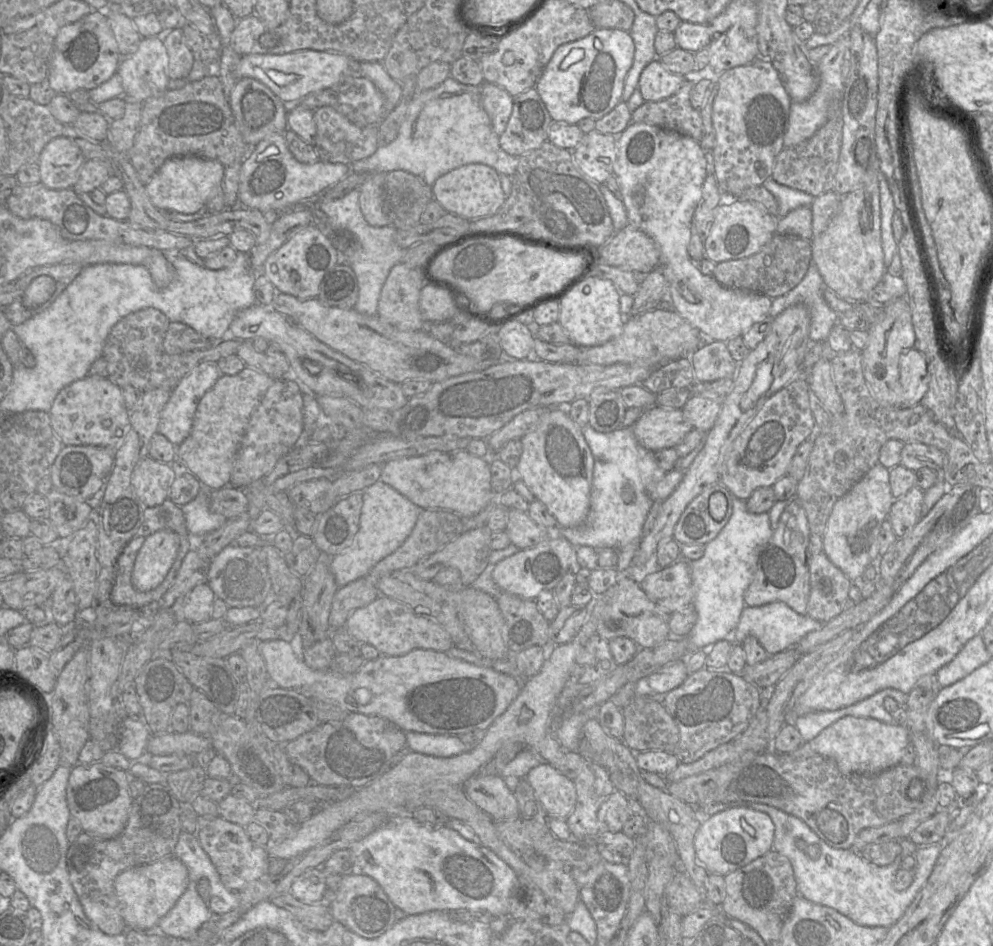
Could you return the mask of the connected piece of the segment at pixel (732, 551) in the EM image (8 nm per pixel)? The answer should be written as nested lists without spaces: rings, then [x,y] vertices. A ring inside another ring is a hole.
[[[734,497],[732,515],[718,535],[705,545],[700,559],[690,561],[694,588],[693,605],[697,620],[687,637],[691,652],[708,649],[715,642],[730,638],[744,609],[744,593],[756,568],[758,552],[772,536],[768,512],[751,513],[746,501]]]

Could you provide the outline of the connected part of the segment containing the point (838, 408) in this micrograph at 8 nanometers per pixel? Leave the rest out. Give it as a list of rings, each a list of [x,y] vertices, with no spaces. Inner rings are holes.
[[[822,358],[814,364],[807,383],[830,416],[841,416],[844,406],[833,381],[829,360]]]

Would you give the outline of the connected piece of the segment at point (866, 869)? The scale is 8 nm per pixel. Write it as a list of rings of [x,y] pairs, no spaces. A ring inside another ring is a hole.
[[[735,801],[701,805],[695,809],[701,811],[701,819],[703,820],[733,807],[748,807],[765,812],[770,816],[775,825],[772,849],[790,860],[794,870],[797,890],[801,896],[813,903],[831,907],[857,924],[864,926],[885,926],[890,928],[896,923],[927,882],[943,848],[942,842],[930,843],[929,846],[920,847],[922,845],[913,843],[909,838],[899,839],[902,846],[901,854],[891,864],[878,866],[865,859],[861,852],[829,846],[803,820],[767,804]],[[797,839],[805,841],[808,845],[818,847],[820,850],[819,857],[816,859],[810,858],[804,850],[797,846]],[[912,854],[916,858],[914,881],[907,889],[897,891],[894,888],[894,879],[900,869],[900,863],[903,858]]]

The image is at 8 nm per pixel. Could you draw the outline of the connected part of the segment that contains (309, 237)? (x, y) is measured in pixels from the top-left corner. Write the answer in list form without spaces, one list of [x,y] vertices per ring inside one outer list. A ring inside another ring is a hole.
[[[310,224],[293,234],[280,248],[271,253],[261,273],[281,293],[300,299],[317,298],[323,278],[339,261],[339,255],[329,239],[318,226]]]

